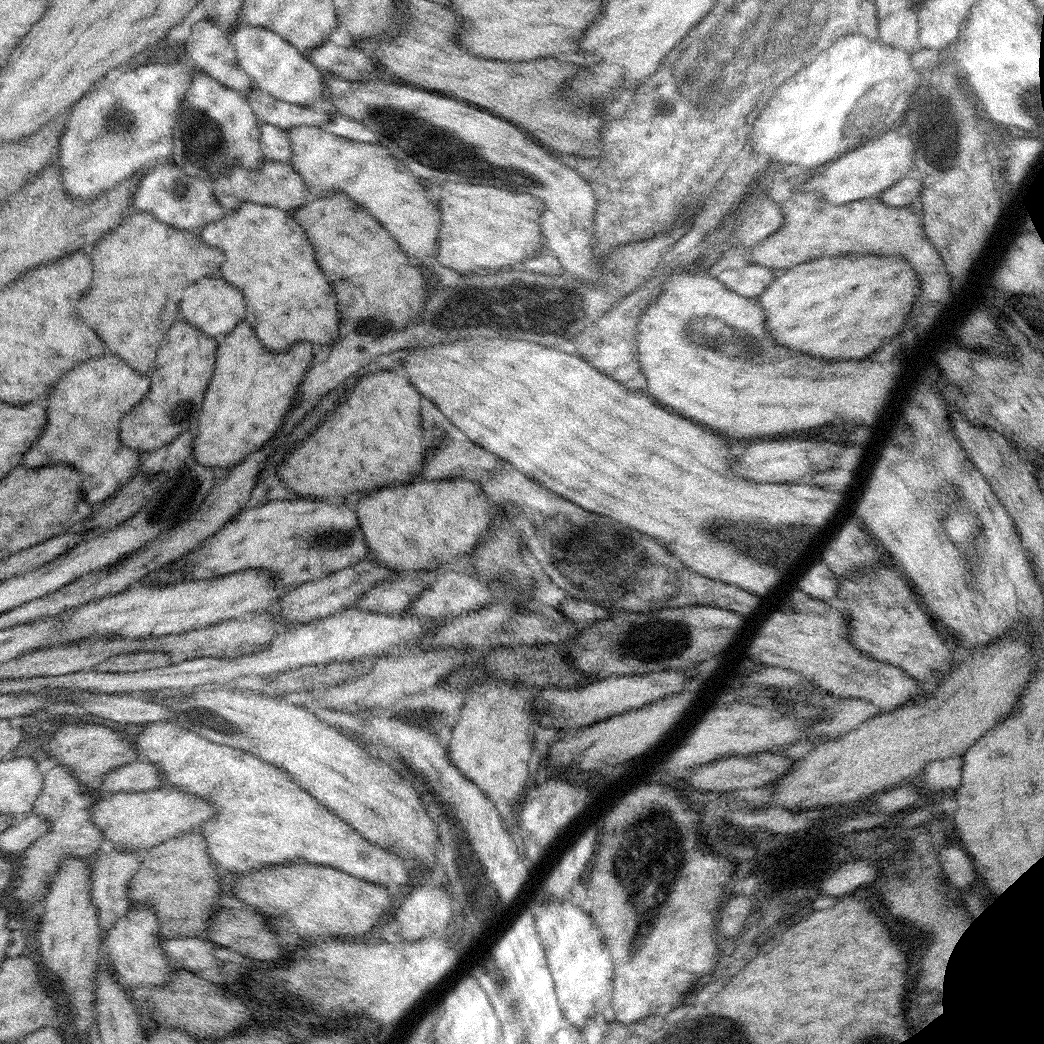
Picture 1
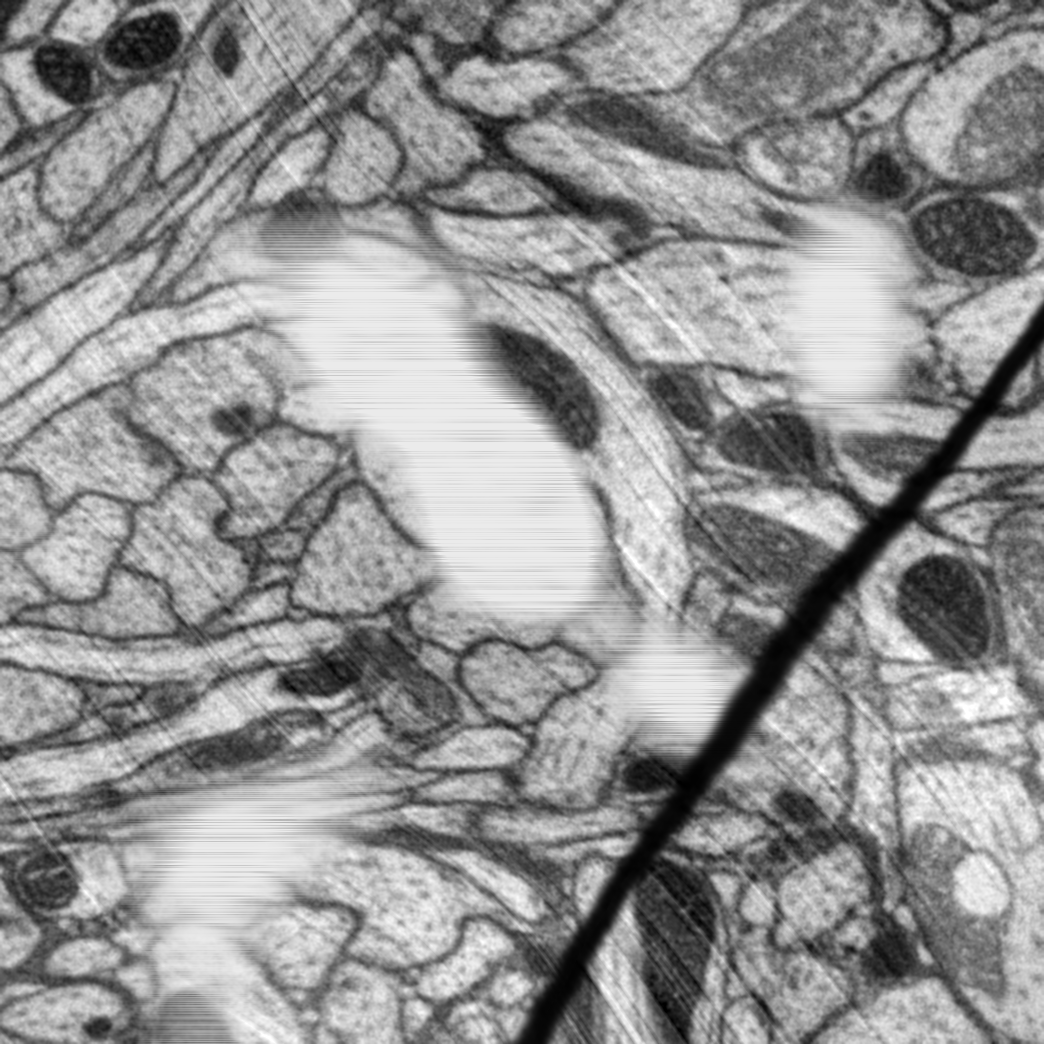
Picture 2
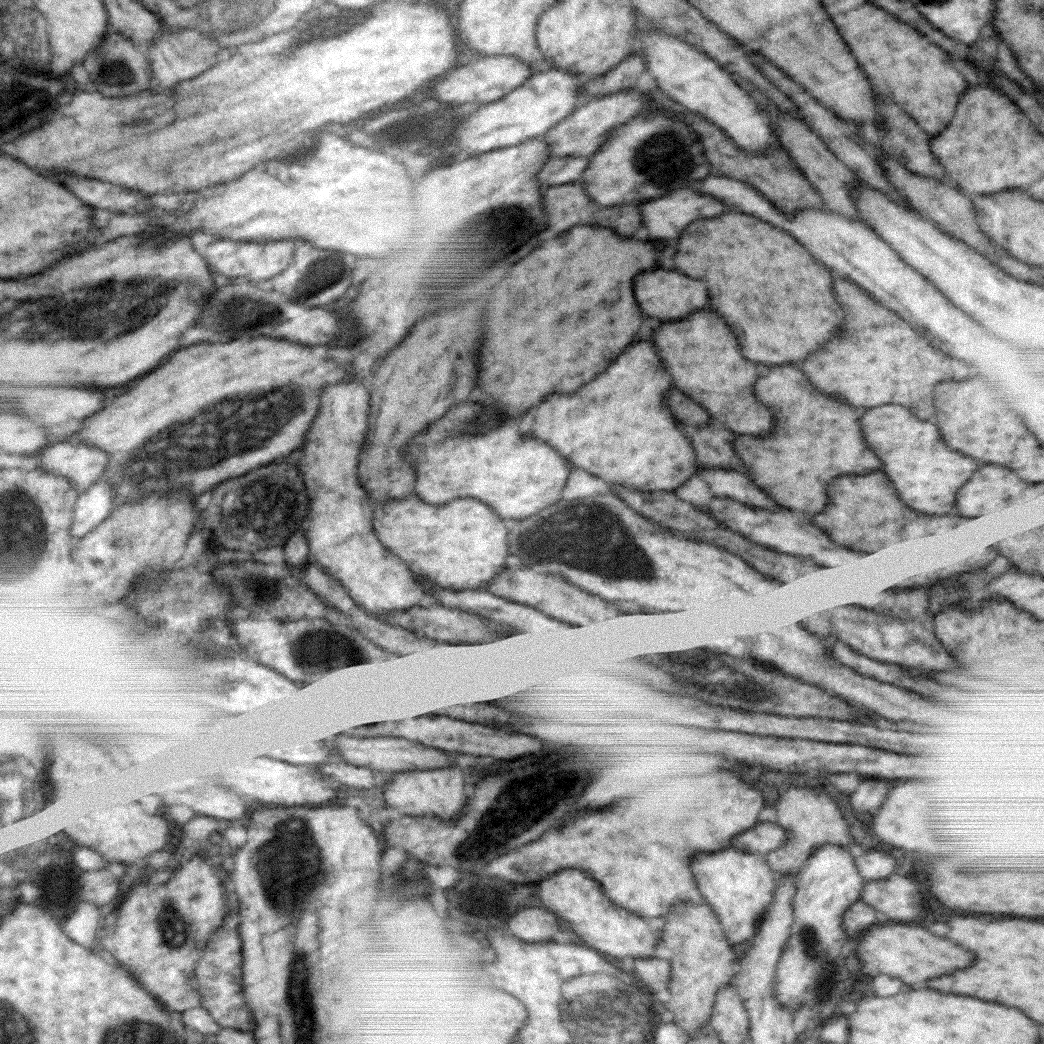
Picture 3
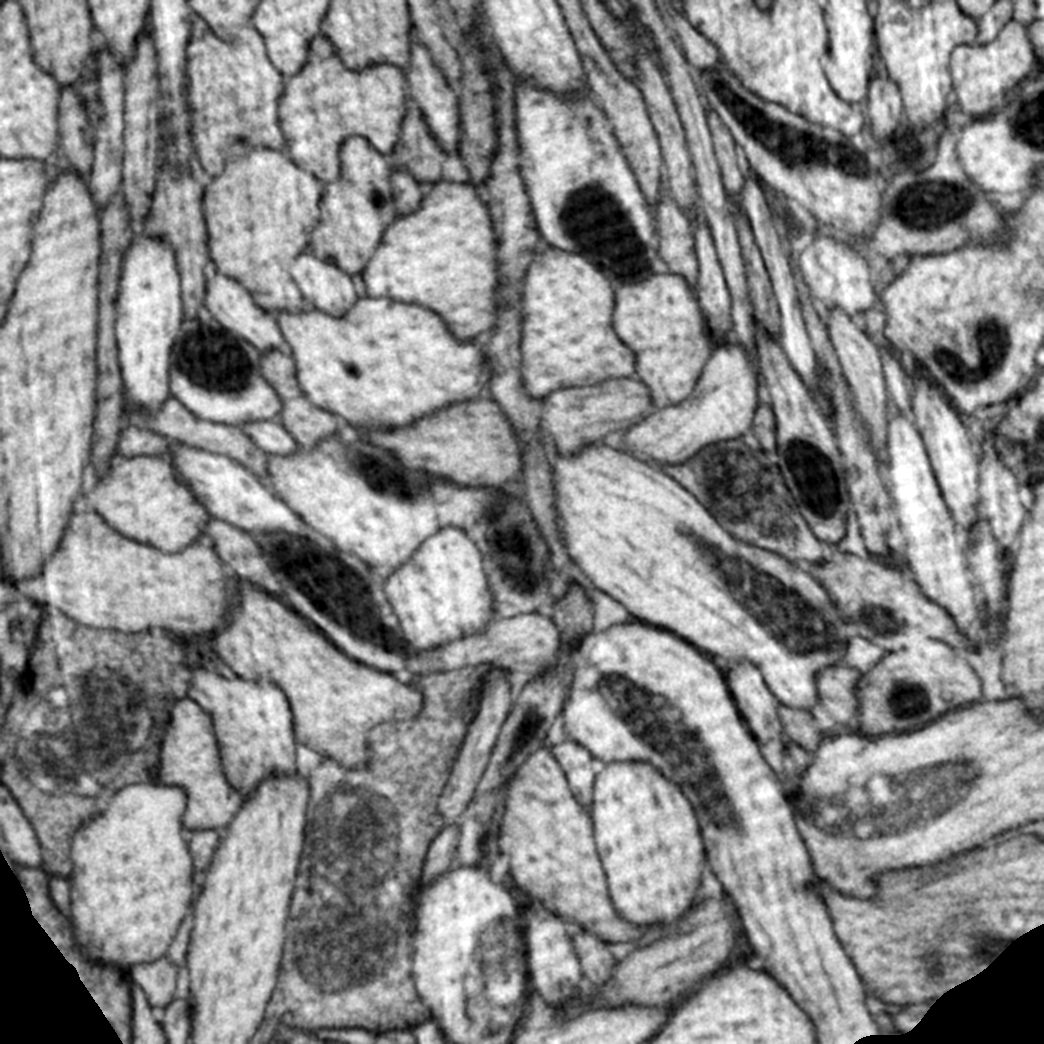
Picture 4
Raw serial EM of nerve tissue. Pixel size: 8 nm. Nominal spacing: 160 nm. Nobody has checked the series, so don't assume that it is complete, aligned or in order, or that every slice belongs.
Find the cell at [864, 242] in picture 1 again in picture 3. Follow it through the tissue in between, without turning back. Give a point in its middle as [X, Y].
[337, 63]

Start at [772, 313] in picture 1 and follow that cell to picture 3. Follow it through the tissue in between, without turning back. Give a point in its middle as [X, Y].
[1, 216]

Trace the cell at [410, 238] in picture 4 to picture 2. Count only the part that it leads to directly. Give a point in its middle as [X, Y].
[350, 563]

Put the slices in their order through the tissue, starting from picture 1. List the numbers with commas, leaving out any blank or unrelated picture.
1, 4, 3, 2

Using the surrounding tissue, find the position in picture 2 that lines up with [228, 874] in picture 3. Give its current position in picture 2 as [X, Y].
[738, 919]

